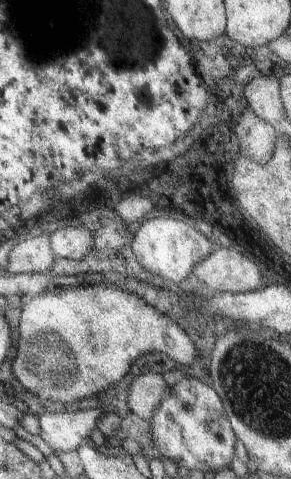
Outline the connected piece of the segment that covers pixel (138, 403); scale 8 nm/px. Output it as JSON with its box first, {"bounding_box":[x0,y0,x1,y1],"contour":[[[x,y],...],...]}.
{"bounding_box":[127,371,167,421],"contour":[[[151,371],[137,375],[127,389],[128,411],[147,421],[161,403],[167,386],[161,375],[155,375]]]}

